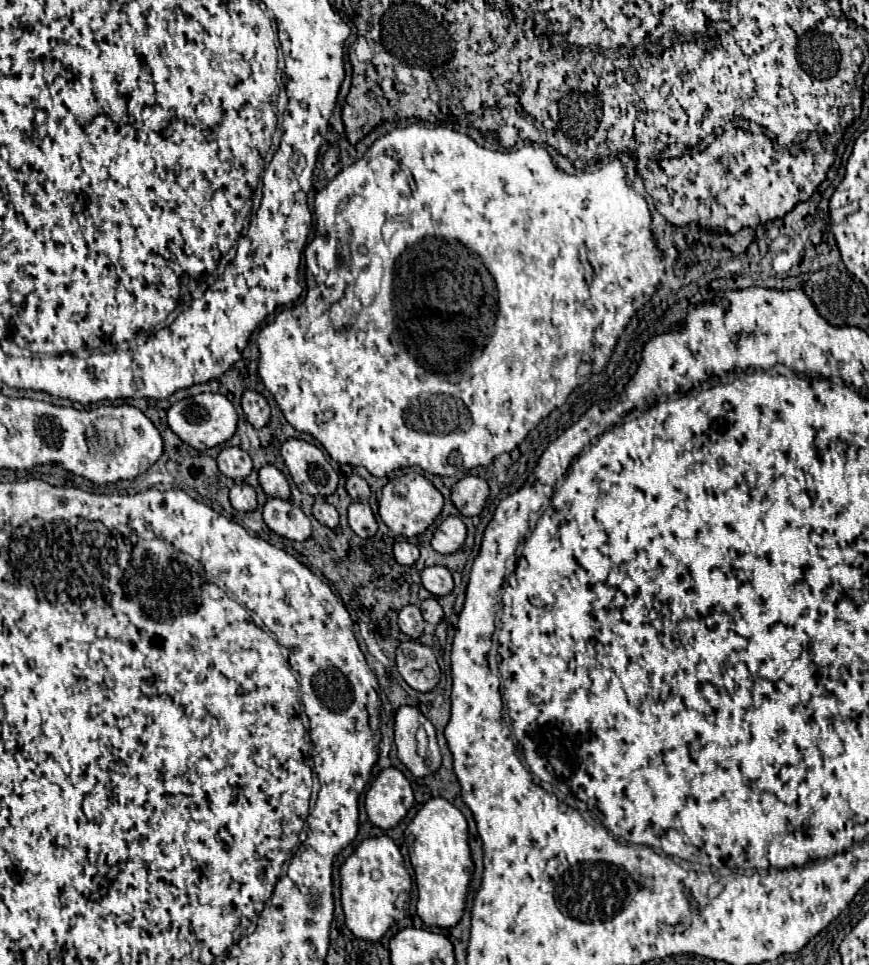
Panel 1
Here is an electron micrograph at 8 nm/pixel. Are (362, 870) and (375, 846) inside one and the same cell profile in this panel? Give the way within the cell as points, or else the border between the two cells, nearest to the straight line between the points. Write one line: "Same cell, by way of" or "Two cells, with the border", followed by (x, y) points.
Same cell, by way of (368, 868)

